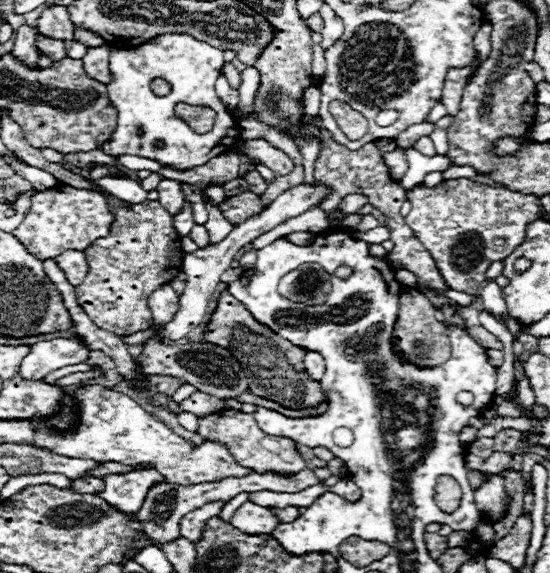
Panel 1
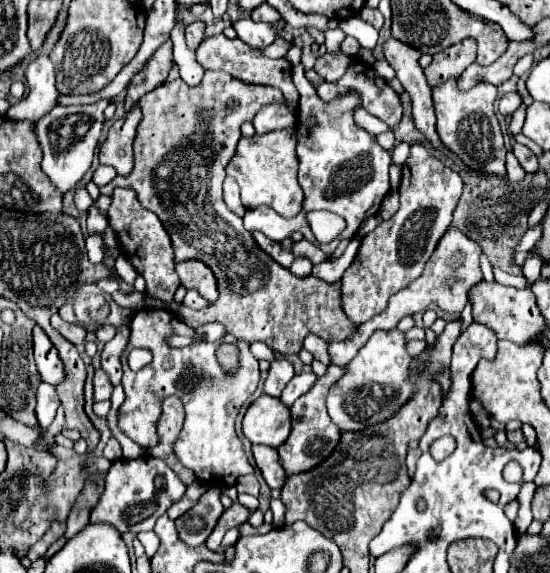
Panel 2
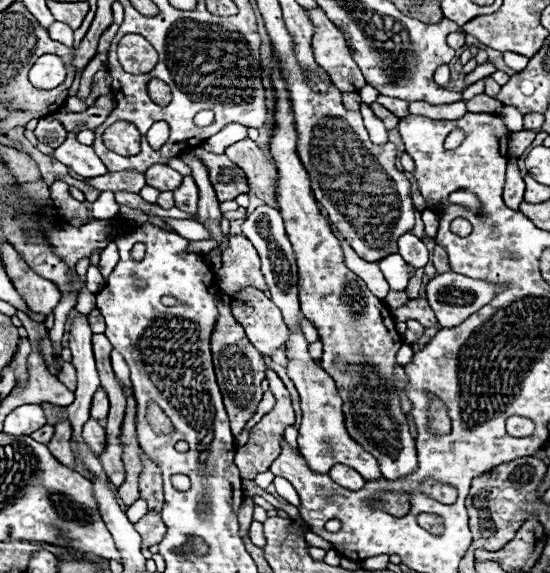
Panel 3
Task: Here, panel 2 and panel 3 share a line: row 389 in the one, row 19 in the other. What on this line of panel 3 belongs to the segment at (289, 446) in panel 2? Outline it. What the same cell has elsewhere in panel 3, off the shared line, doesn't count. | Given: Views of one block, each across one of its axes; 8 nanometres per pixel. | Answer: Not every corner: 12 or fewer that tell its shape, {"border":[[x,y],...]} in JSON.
{"border":[[320,8],[308,10],[316,28],[316,64],[342,92],[366,80],[342,30]]}

